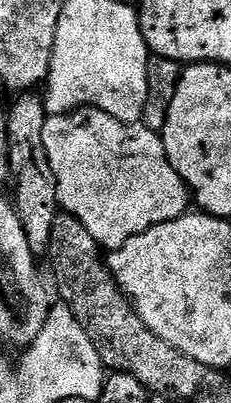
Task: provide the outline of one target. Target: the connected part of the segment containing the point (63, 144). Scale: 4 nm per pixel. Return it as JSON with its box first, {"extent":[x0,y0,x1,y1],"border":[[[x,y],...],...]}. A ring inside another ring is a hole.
{"extent":[43,108,190,249],"border":[[[76,108],[58,116],[46,115],[43,146],[51,162],[51,174],[55,174],[60,211],[77,218],[102,249],[122,248],[131,238],[190,211],[189,188],[171,166],[161,134],[145,124],[119,122],[119,118],[111,118],[98,108]]]}

